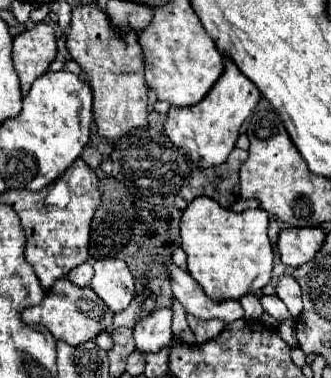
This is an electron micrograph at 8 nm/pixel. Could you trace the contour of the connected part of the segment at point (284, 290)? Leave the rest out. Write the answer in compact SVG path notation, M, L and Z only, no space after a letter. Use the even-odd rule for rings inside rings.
M280 276L278 286L276 286L276 294L288 306L290 316L294 320L298 320L298 316L302 314L302 300L300 300L300 286L298 286L298 282L292 276Z

